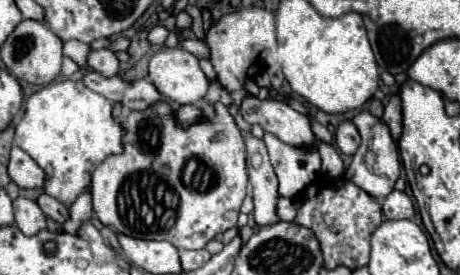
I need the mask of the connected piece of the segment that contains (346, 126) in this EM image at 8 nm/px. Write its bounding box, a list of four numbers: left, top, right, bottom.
[336,121,360,155]

